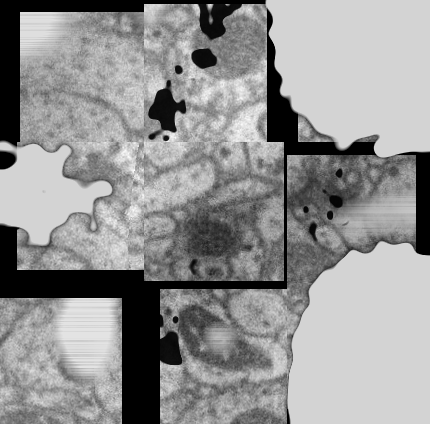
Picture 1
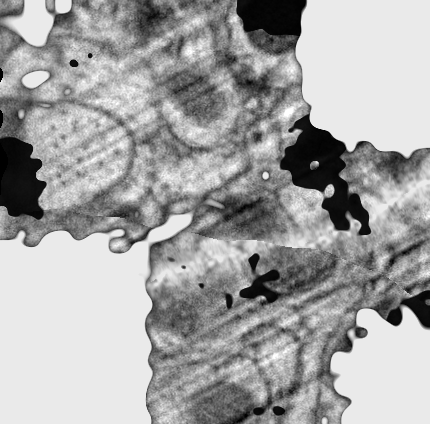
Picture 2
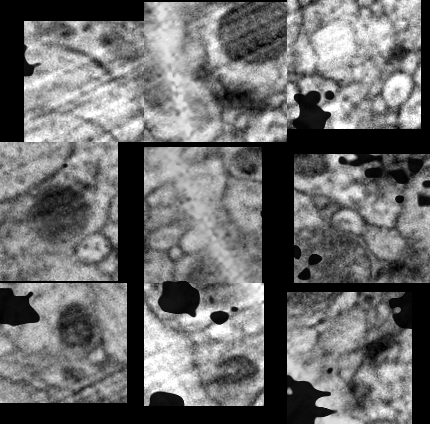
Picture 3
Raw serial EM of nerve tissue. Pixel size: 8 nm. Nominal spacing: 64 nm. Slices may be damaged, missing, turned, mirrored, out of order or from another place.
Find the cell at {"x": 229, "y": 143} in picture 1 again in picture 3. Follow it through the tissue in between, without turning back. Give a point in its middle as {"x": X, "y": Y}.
{"x": 207, "y": 180}

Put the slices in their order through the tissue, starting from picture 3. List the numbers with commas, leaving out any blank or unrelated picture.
3, 2, 1

